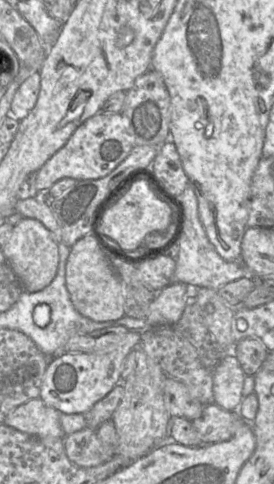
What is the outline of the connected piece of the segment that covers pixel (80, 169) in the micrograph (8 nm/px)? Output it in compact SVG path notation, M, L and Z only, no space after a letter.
M99 112L83 122L71 135L67 143L59 149L38 171L35 188L49 190L58 180L70 177L79 180L99 179L113 171L134 147L133 133L127 118L122 113Z

